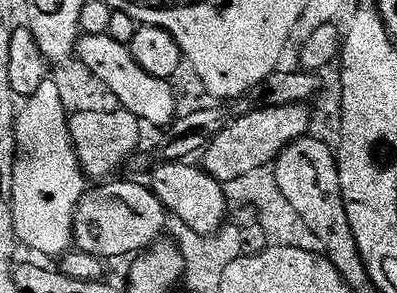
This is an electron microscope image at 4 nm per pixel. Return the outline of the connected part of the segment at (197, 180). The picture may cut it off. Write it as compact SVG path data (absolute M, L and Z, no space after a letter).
M186 161L161 162L151 176L150 189L161 200L170 215L178 217L177 220L192 228L193 232L204 237L214 237L224 227L225 216L229 211L229 203L224 185L210 173L198 165L191 166Z

